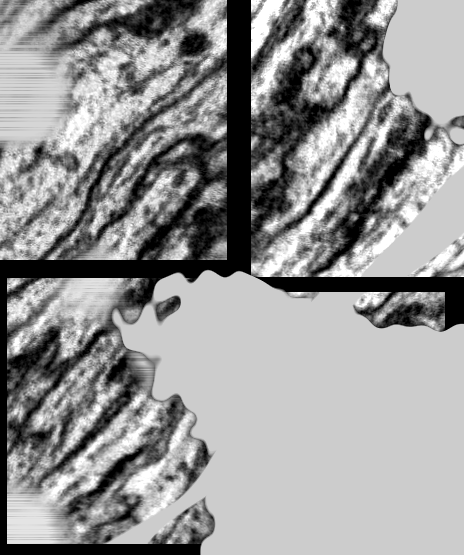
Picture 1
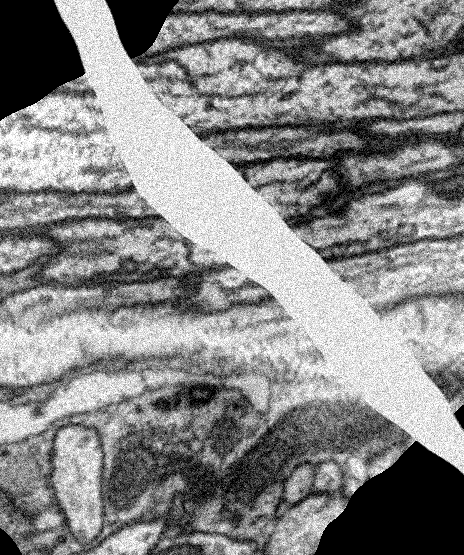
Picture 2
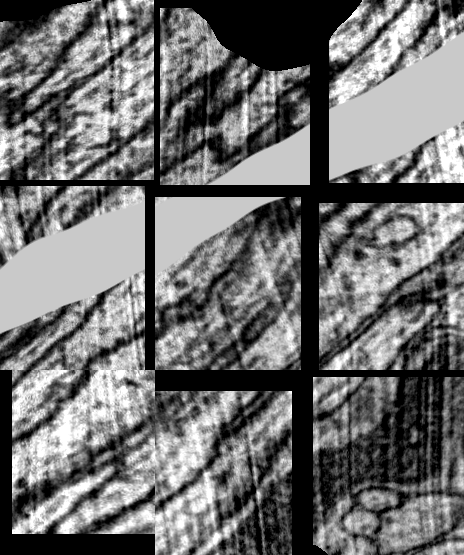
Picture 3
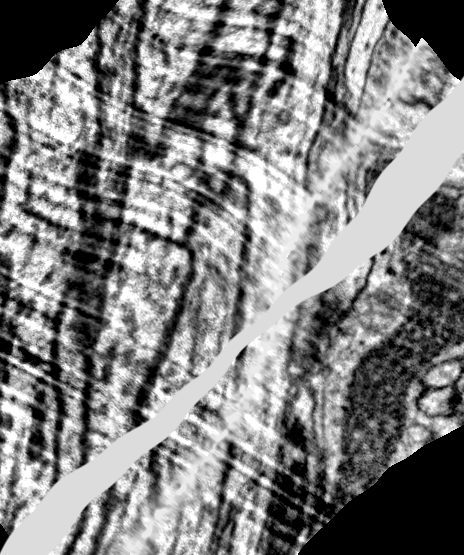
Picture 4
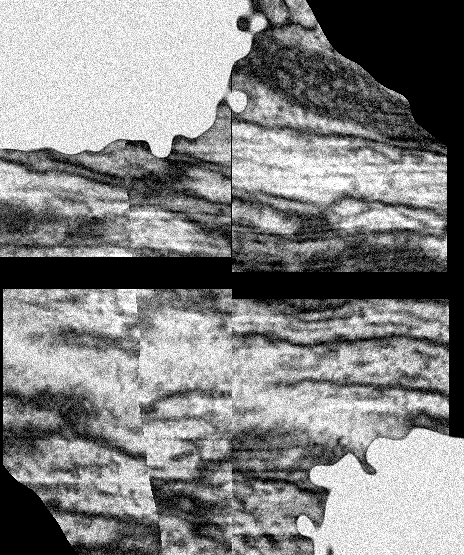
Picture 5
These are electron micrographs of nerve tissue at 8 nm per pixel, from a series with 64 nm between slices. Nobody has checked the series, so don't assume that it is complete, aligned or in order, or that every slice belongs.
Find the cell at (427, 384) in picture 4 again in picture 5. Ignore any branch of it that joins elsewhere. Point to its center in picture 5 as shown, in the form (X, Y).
(270, 1)

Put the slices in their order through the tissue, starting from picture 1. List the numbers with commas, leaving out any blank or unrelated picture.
1, 2, 4, 3, 5

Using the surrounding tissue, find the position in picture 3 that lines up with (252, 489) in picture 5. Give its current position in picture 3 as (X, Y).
(21, 147)

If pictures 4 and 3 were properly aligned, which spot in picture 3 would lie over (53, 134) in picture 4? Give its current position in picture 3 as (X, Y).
(185, 58)

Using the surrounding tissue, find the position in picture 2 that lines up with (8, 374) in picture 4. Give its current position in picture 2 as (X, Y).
(379, 77)

